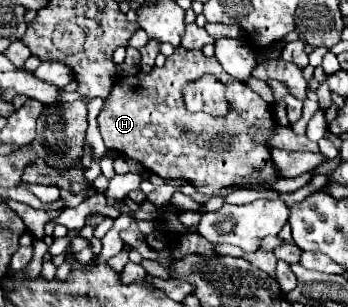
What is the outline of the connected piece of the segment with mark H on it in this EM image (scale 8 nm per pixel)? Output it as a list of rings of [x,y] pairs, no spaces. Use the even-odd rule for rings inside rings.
[[[177,47],[163,67],[153,67],[149,73],[139,71],[137,75],[119,77],[105,99],[97,123],[107,149],[115,149],[139,161],[159,177],[187,179],[205,195],[217,195],[221,187],[237,185],[241,177],[247,183],[249,179],[259,183],[277,177],[267,147],[273,123],[269,105],[245,83],[227,75],[215,57],[205,57],[201,51]],[[205,73],[215,75],[227,87],[225,95],[231,103],[231,113],[225,119],[191,113],[185,107],[181,87]],[[255,167],[261,167],[261,171],[257,173]]]

